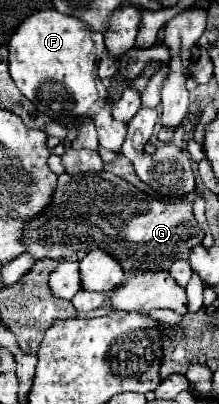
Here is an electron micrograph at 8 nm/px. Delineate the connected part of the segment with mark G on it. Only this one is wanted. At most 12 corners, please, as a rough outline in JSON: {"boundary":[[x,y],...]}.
{"boundary":[[108,173],[60,175],[24,223],[34,259],[108,251],[124,277],[194,245],[188,201]]}

